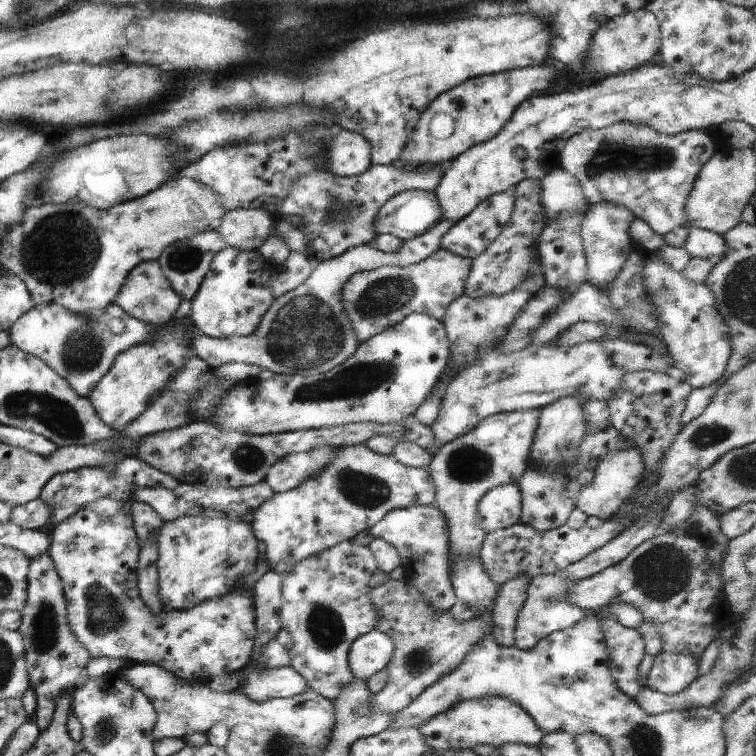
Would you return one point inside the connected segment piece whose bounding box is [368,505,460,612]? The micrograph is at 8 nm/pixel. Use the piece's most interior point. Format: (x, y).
(416, 531)

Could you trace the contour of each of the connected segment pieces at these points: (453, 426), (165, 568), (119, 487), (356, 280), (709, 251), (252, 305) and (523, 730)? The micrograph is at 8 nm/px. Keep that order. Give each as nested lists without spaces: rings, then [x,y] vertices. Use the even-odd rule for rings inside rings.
[[[602,340],[586,341],[576,346],[546,346],[546,344],[528,345],[524,350],[515,353],[503,353],[497,348],[477,359],[471,367],[452,376],[445,392],[438,418],[431,424],[434,440],[426,449],[434,456],[435,452],[451,440],[470,432],[485,418],[498,413],[541,409],[557,400],[570,395],[582,394],[584,398],[606,402],[611,395],[621,390],[625,372],[613,364],[611,354]]]
[[[186,515],[165,522],[159,530],[159,597],[164,609],[190,610],[234,589],[259,558],[258,540],[246,522],[228,517]]]
[[[126,457],[115,464],[117,468],[110,473],[102,466],[82,467],[73,471],[54,475],[43,486],[39,496],[50,508],[51,517],[49,522],[60,524],[69,516],[72,516],[79,508],[94,502],[97,498],[110,497],[112,499],[125,501],[131,498],[131,490],[134,487],[157,487],[161,486],[168,490],[174,490],[179,482],[169,474],[146,464],[134,457]]]
[[[438,249],[413,265],[384,265],[373,271],[354,273],[342,287],[342,302],[359,342],[367,341],[384,329],[402,322],[410,313],[428,315],[442,322],[446,309],[464,294],[472,259]]]
[[[689,228],[687,241],[683,246],[692,257],[706,259],[716,263],[730,251],[730,247],[722,234],[712,230]]]
[[[224,247],[212,261],[198,292],[191,300],[190,319],[197,334],[227,339],[254,332],[274,296],[270,288],[270,263],[260,251]]]
[[[498,695],[461,700],[421,724],[416,730],[432,751],[473,749],[476,745],[492,745],[498,748],[514,743],[539,747],[545,735],[520,704]]]

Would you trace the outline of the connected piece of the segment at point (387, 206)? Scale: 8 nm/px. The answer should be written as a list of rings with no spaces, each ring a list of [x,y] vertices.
[[[408,189],[389,198],[373,220],[373,230],[410,241],[431,229],[441,217],[434,191]]]

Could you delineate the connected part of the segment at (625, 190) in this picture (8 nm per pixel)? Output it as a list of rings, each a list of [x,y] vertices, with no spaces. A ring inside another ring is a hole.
[[[628,121],[614,123],[604,129],[586,129],[570,137],[562,149],[560,160],[561,168],[574,175],[578,184],[582,187],[582,192],[587,198],[589,206],[612,203],[626,207],[635,218],[644,220],[656,234],[661,237],[679,229],[686,227],[685,202],[688,193],[696,182],[700,169],[710,160],[716,152],[713,138],[714,131],[684,131],[677,135],[667,135],[646,125],[637,125]],[[670,170],[684,170],[688,176],[684,178],[682,184],[668,186],[666,174]]]

